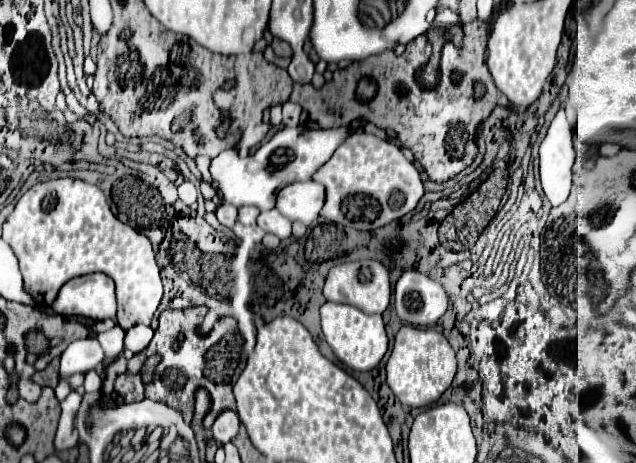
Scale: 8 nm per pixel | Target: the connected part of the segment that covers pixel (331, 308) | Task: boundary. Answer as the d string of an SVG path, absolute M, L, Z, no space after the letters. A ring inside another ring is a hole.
M325 302L321 306L321 328L335 356L351 370L359 370L359 372L373 370L387 352L387 334L385 334L381 316L375 316L375 314L369 316L355 306Z

